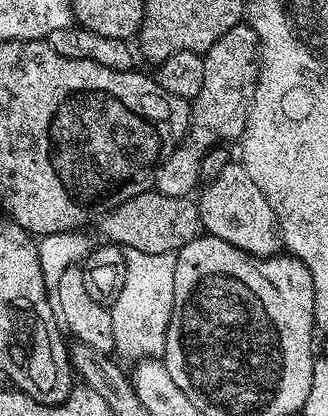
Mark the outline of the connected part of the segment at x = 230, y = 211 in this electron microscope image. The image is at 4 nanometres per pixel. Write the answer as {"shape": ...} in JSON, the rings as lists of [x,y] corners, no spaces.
{"shape":[[[229,164],[204,187],[206,189],[200,190],[201,197],[196,198],[196,203],[202,230],[208,236],[223,239],[223,243],[231,243],[231,247],[256,257],[276,257],[282,252],[281,229],[275,211],[271,203],[267,203],[267,195],[255,187],[255,179],[247,175],[244,165]]]}

